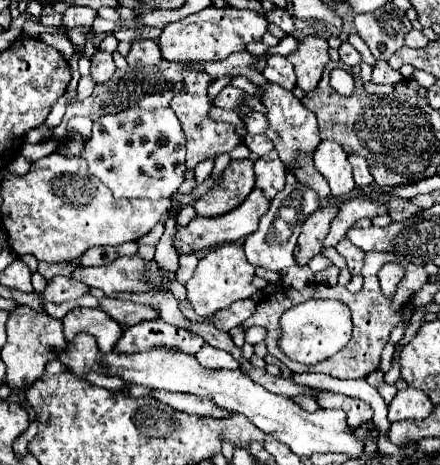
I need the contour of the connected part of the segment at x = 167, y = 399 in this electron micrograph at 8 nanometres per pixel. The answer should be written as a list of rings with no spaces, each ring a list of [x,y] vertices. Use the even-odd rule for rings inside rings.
[[[152,391],[152,397],[156,397],[162,403],[172,405],[174,409],[184,409],[188,413],[198,413],[204,417],[230,417],[230,411],[224,411],[220,407],[214,407],[210,399],[200,399],[186,393],[170,393],[170,391]]]

